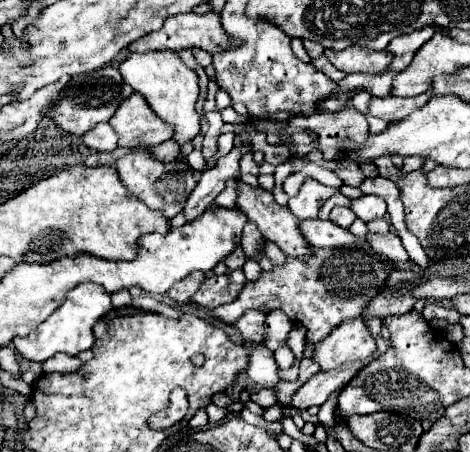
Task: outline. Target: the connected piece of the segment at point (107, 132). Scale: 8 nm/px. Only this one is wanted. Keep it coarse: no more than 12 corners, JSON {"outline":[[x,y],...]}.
{"outline":[[108,122],[86,132],[82,140],[98,152],[118,148],[118,136]]}

